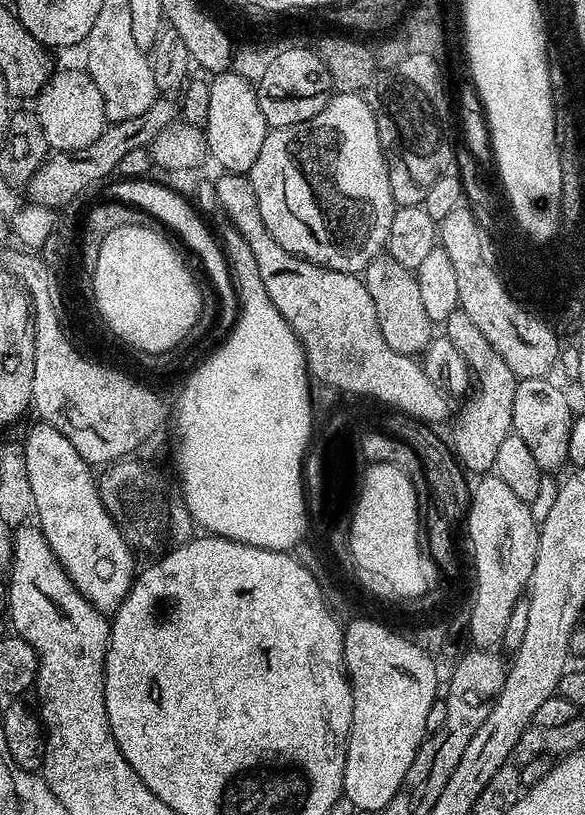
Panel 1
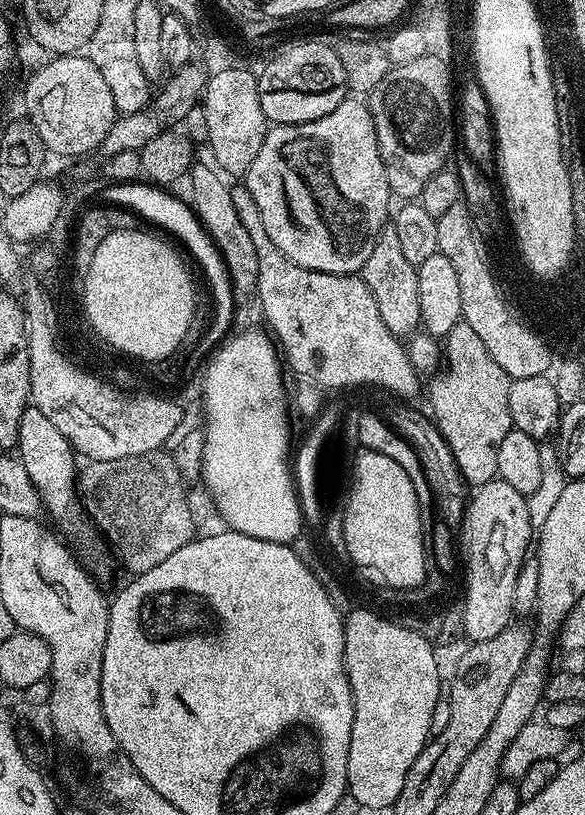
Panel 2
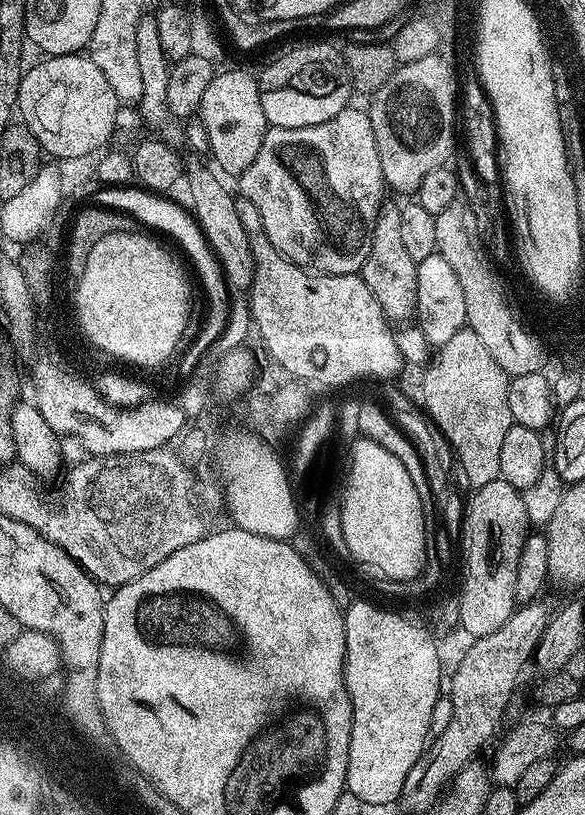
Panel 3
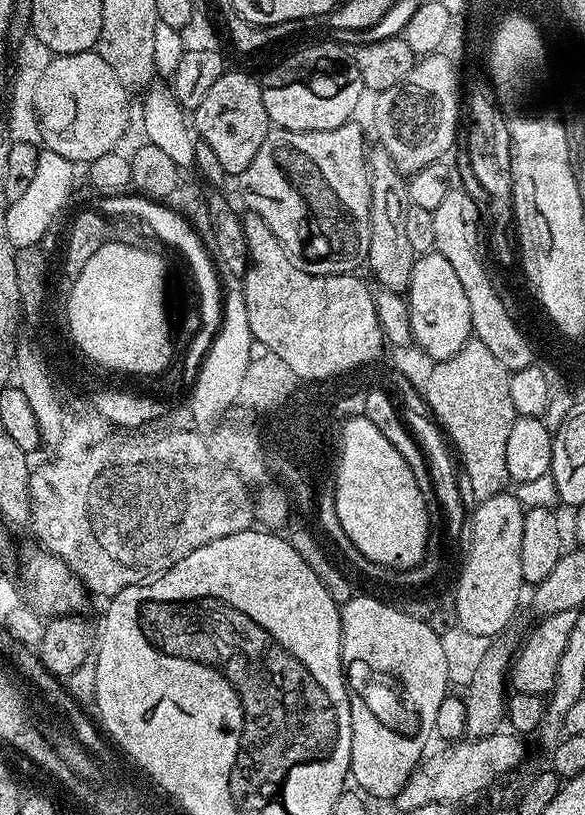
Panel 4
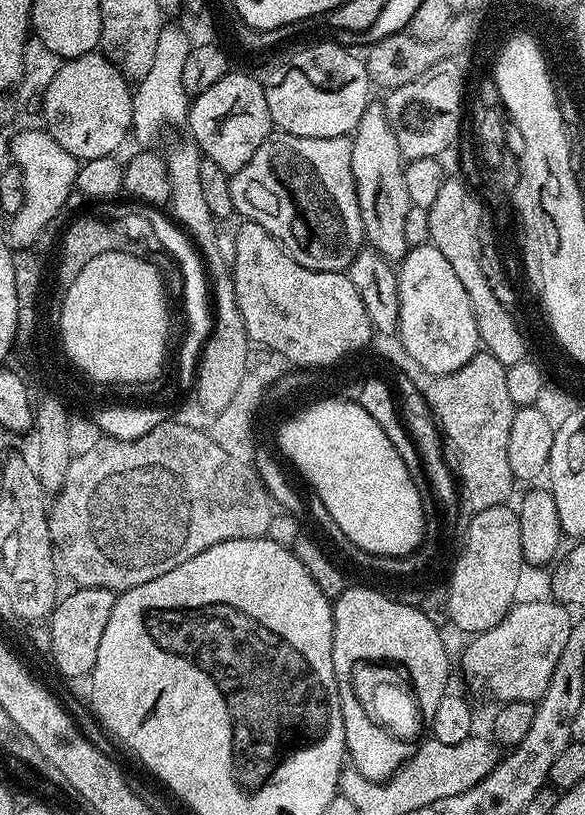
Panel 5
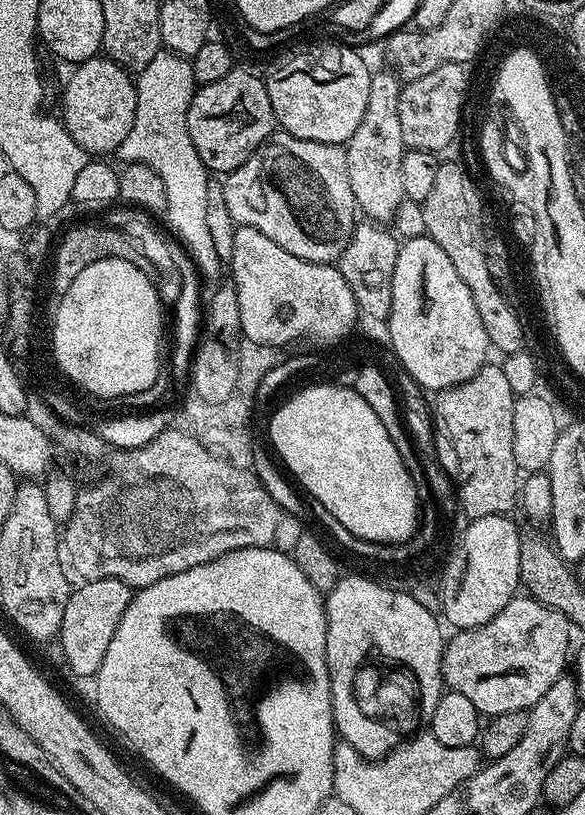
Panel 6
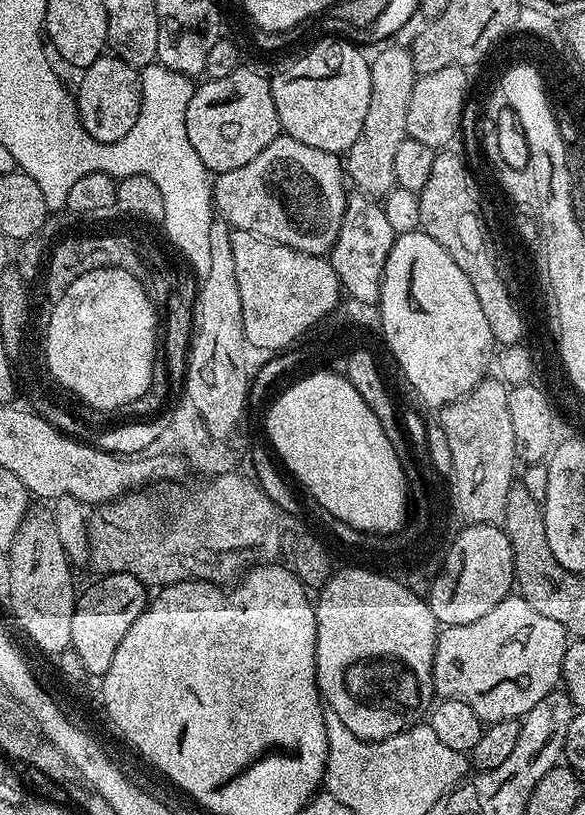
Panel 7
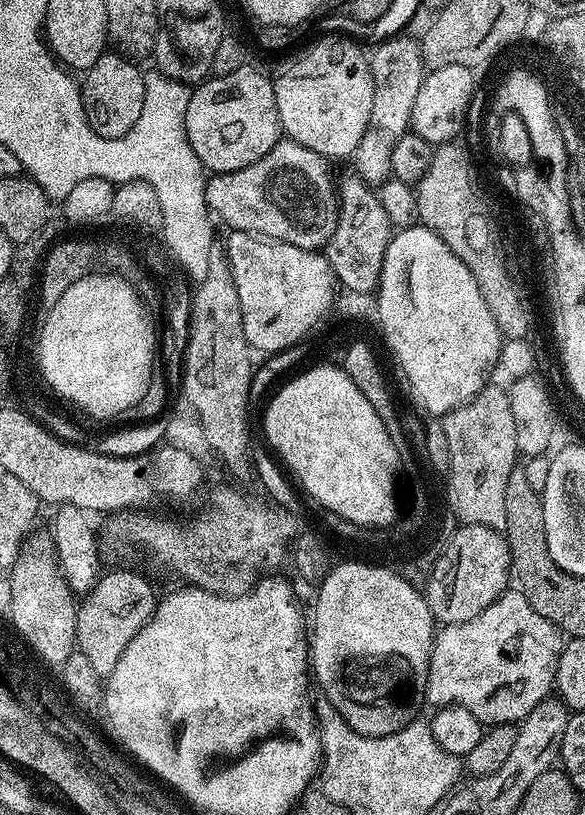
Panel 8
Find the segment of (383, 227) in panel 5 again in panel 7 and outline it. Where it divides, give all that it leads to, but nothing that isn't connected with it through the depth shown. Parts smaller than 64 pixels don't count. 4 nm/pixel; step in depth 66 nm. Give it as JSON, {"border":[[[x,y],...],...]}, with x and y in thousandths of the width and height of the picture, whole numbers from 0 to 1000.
{"border":[[[670,56],[651,58],[651,64],[634,70],[632,130],[626,130],[626,145],[605,179],[598,179],[591,188],[593,220],[600,225],[603,221],[607,229],[624,240],[638,243],[655,243],[677,229],[674,188],[697,164],[694,135],[701,130],[701,115],[715,97],[703,63],[696,58],[663,58]]]}

